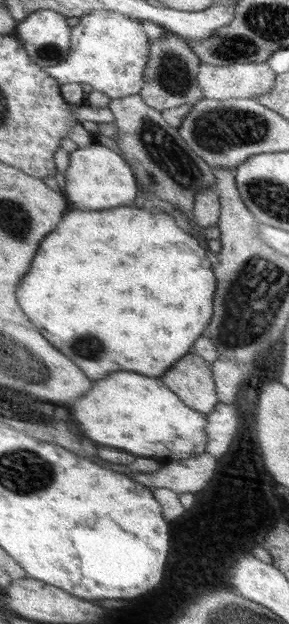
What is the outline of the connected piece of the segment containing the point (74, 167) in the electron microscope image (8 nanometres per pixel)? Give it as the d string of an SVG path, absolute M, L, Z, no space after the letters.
M97 142L90 147L74 150L70 153L70 159L64 190L70 205L78 209L102 211L102 209L132 205L138 199L140 193L138 175L127 158L124 159L116 151Z

